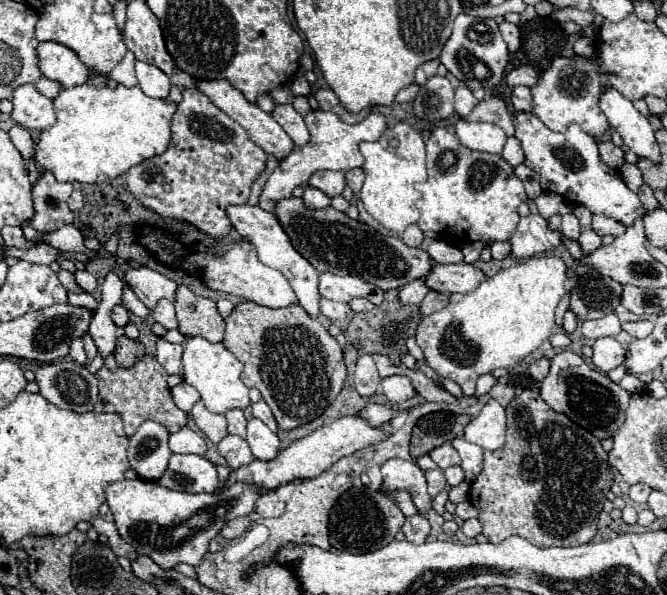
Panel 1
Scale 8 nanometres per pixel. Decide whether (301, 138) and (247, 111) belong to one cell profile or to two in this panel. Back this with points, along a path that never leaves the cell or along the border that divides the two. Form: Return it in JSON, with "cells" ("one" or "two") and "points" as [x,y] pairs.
{"cells":"two","points":[[270,113],[281,125],[281,128],[291,137],[294,147]]}

